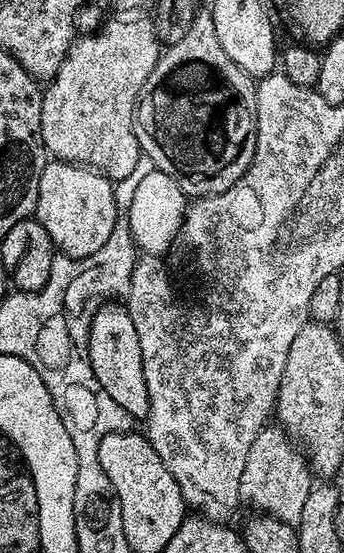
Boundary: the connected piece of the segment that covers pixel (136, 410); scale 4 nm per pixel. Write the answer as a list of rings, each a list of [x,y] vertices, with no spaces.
[[[108,301],[100,305],[99,310],[93,316],[89,336],[87,337],[87,359],[93,368],[93,376],[105,392],[109,392],[110,398],[115,403],[121,404],[125,412],[129,412],[132,420],[146,419],[149,412],[149,388],[145,388],[145,368],[141,360],[141,340],[137,340],[137,328],[133,328],[133,320],[129,316],[126,305]]]

